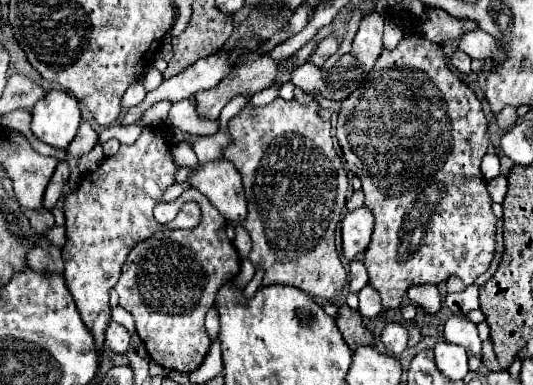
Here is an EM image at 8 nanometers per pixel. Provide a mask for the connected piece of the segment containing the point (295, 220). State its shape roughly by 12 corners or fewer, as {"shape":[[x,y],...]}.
{"shape":[[318,103],[230,121],[262,287],[336,303],[348,177]]}

